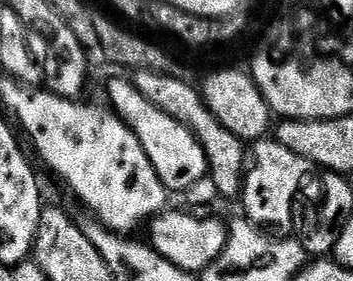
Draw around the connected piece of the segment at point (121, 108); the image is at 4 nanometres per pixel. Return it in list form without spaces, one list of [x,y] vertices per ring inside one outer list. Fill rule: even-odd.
[[[113,78],[109,82],[109,102],[114,114],[118,114],[139,136],[139,144],[143,144],[143,152],[147,152],[147,160],[155,164],[155,172],[159,172],[159,180],[163,180],[165,189],[170,192],[183,192],[195,184],[195,180],[203,180],[209,172],[207,156],[199,144],[199,140],[179,120],[167,116],[139,88],[133,86],[132,81],[126,78]],[[110,102],[110,103],[109,103]]]

